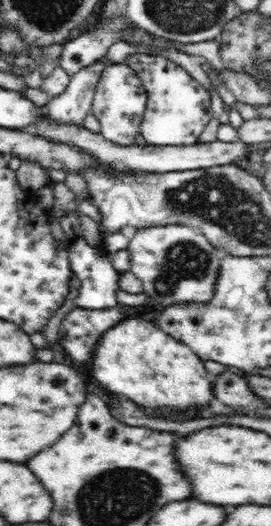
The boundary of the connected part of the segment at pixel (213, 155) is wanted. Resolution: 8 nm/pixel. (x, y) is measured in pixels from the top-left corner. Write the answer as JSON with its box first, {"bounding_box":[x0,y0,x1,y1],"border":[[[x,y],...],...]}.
{"bounding_box":[18,117,247,174],"border":[[[42,117],[36,125],[32,127],[18,129],[22,132],[30,133],[36,137],[47,138],[47,141],[59,142],[60,145],[78,146],[84,150],[88,156],[96,158],[98,164],[111,169],[124,169],[125,171],[136,171],[144,174],[172,173],[172,171],[194,171],[194,169],[208,169],[219,165],[232,164],[234,159],[247,152],[247,145],[240,140],[232,143],[225,143],[219,140],[214,142],[192,145],[156,146],[138,144],[118,145],[108,141],[100,132],[92,132],[84,125],[68,124],[56,122],[52,118]]]}

